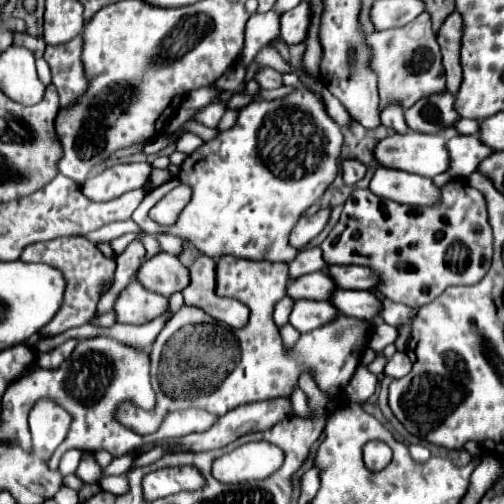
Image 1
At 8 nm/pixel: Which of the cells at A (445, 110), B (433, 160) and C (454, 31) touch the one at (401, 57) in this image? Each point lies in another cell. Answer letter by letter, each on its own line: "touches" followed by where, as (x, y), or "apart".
A: touches (423, 97)
B: apart
C: touches (441, 61)

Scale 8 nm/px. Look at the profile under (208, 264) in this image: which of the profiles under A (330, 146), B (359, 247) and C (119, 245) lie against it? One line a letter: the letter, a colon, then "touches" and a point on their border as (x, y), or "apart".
A: touches (207, 255)
B: apart
C: apart

